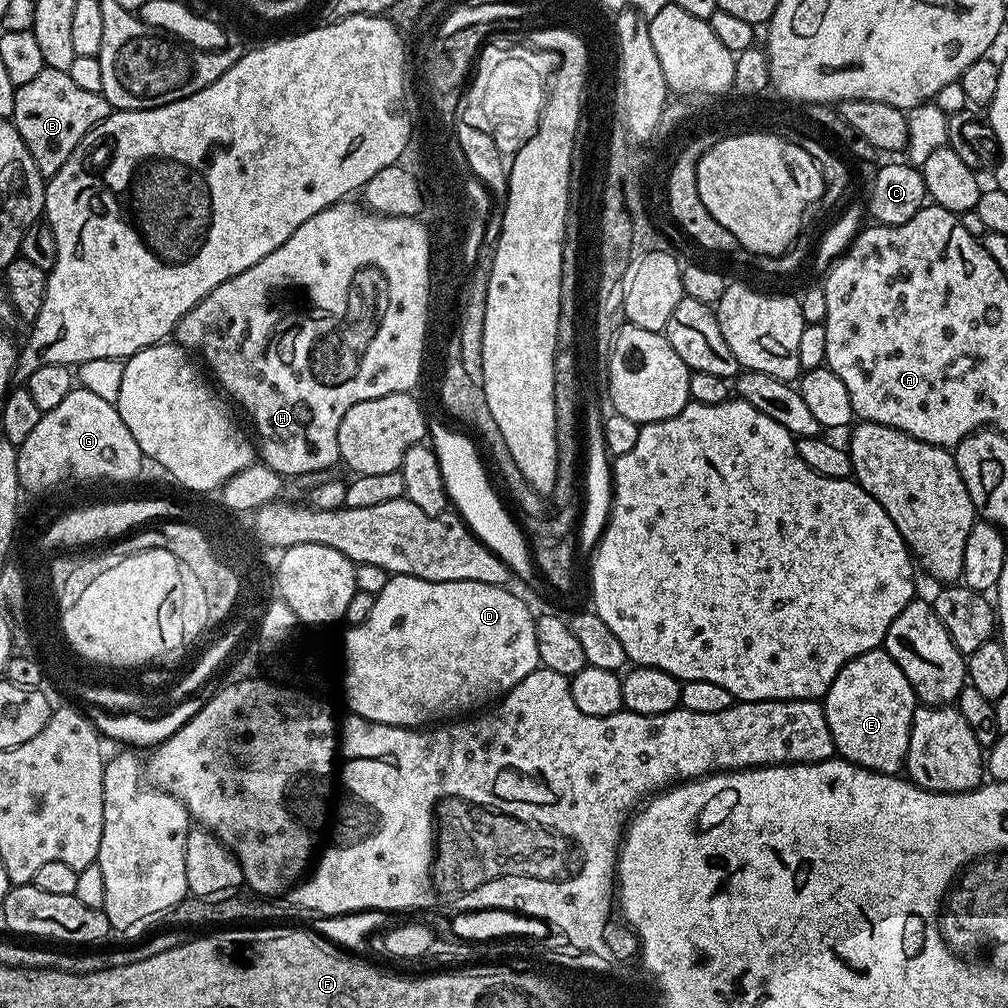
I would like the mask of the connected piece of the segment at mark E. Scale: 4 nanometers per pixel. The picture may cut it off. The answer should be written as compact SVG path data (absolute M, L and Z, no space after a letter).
M883 647L870 650L866 654L858 654L850 662L846 662L832 685L828 687L822 703L837 753L849 764L855 764L858 768L868 768L872 772L880 772L883 776L897 775L905 767L912 719L918 701L906 674L902 674L898 662L894 662L894 658L890 658L890 654L885 652Z

